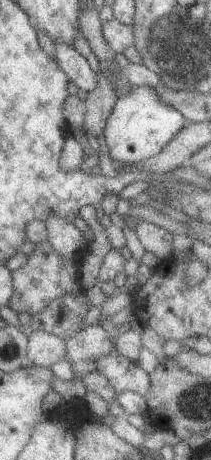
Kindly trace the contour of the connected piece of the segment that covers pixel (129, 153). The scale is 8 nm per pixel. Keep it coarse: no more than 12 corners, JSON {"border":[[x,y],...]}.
{"border":[[146,85],[116,98],[102,137],[114,162],[155,156],[188,122]]}

